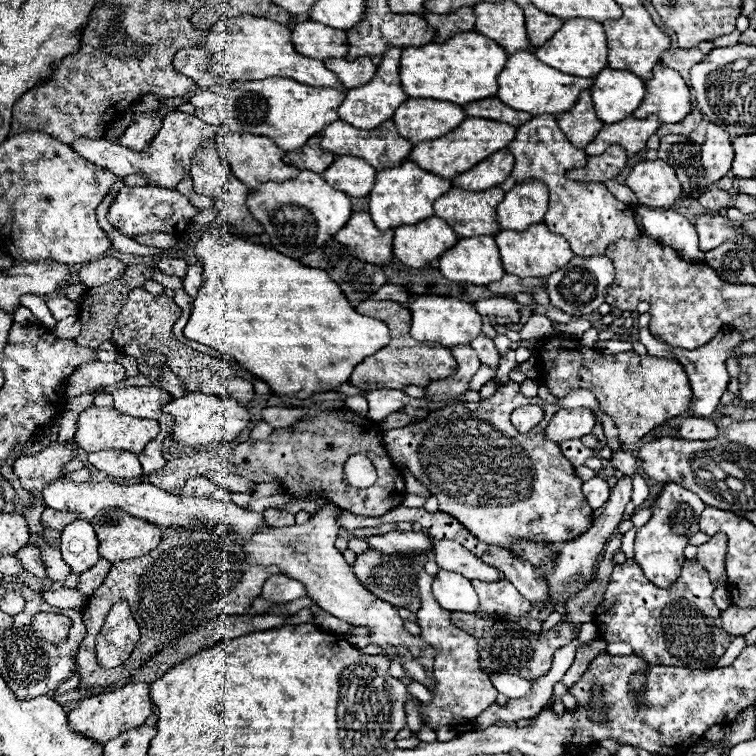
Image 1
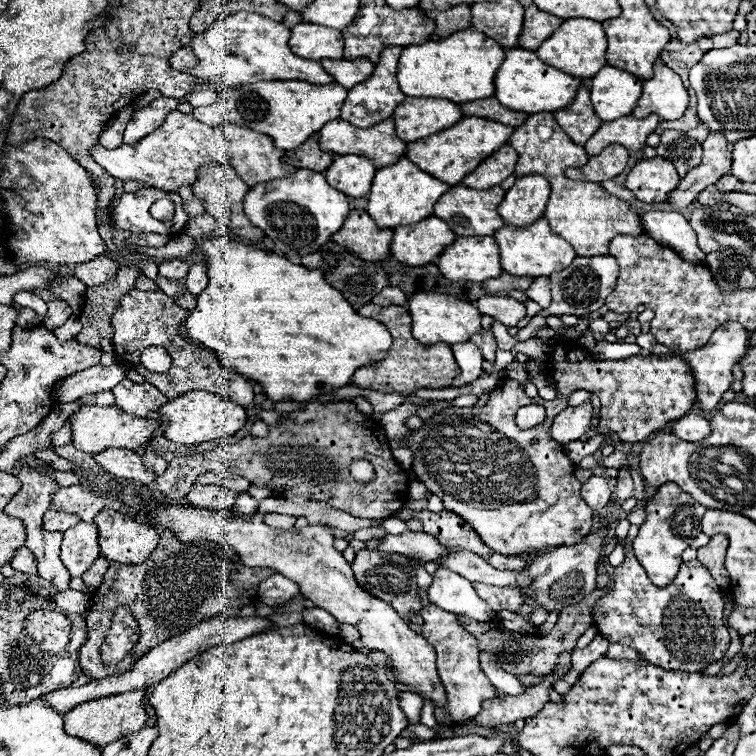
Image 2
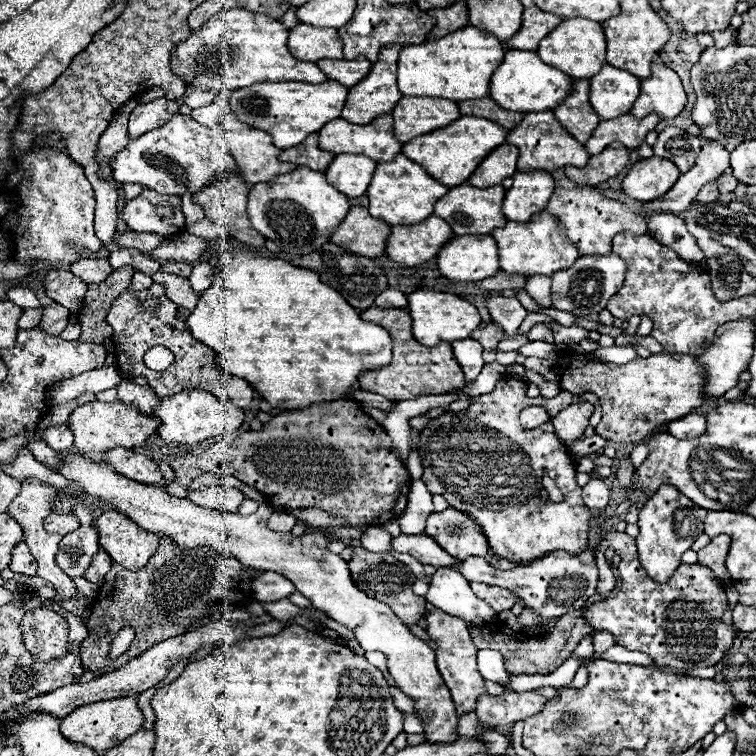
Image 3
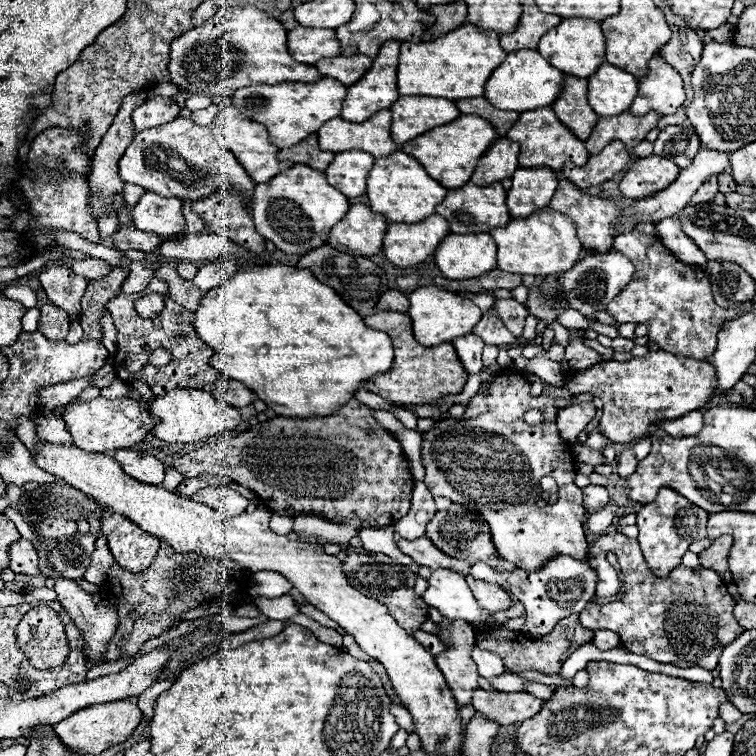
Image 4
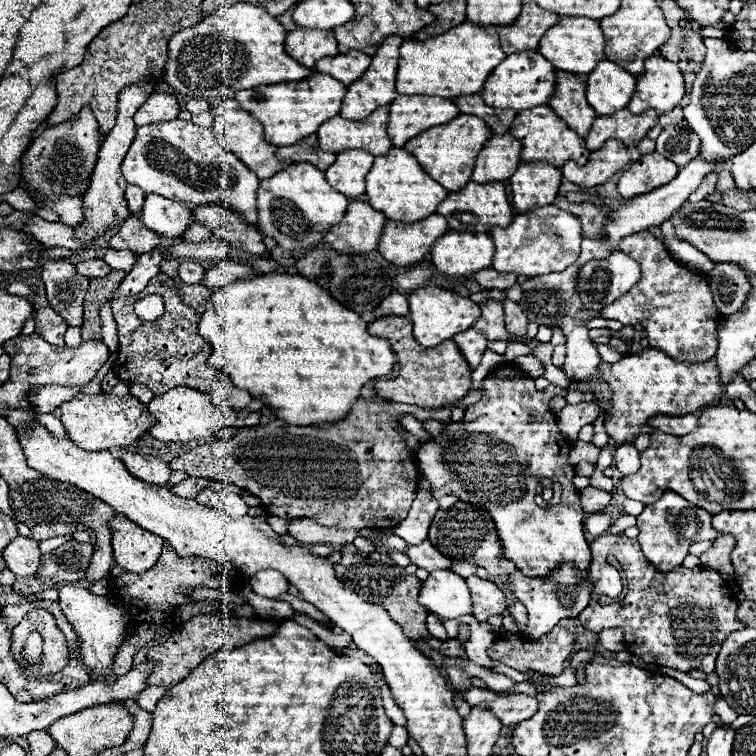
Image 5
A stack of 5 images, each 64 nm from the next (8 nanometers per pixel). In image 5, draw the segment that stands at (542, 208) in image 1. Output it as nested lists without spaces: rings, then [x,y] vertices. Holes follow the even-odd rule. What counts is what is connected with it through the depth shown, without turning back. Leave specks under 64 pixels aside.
[[[548,162],[522,164],[510,178],[512,198],[520,214],[552,204],[556,200],[558,188],[562,182],[562,170]]]

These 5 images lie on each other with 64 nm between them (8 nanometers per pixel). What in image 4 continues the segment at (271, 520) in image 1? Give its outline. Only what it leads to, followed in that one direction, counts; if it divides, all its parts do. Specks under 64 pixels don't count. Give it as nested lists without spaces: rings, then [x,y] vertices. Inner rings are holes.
[[[274,514],[274,516],[270,518],[270,528],[272,528],[274,532],[278,532],[278,534],[290,534],[290,532],[292,532],[292,522],[294,522],[292,518]]]

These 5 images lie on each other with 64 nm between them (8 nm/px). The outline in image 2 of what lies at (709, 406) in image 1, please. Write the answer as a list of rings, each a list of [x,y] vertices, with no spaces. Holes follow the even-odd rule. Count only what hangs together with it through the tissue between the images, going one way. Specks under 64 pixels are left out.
[[[724,322],[708,340],[708,344],[696,352],[686,352],[682,354],[688,364],[692,366],[694,378],[696,378],[696,394],[698,394],[698,404],[702,406],[704,412],[710,412],[716,408],[716,404],[720,402],[722,394],[726,390],[730,390],[732,382],[734,382],[734,374],[732,368],[734,364],[740,364],[740,360],[746,356],[748,352],[748,344],[750,344],[750,332],[740,324],[740,322]]]

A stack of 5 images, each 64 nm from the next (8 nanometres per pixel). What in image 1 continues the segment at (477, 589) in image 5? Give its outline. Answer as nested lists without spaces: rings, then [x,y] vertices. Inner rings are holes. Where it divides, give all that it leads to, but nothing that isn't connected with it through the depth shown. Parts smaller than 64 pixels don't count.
[[[472,582],[476,594],[480,596],[480,616],[500,618],[500,616],[528,616],[532,604],[520,596],[520,592],[508,582]]]

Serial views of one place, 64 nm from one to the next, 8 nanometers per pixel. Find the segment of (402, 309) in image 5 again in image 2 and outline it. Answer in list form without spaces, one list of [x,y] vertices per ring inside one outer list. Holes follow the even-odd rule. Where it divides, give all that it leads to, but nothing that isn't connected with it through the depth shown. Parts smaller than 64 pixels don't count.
[[[388,286],[382,292],[378,292],[378,296],[372,302],[378,304],[378,306],[406,306],[408,298],[406,298],[406,294],[400,288]]]

